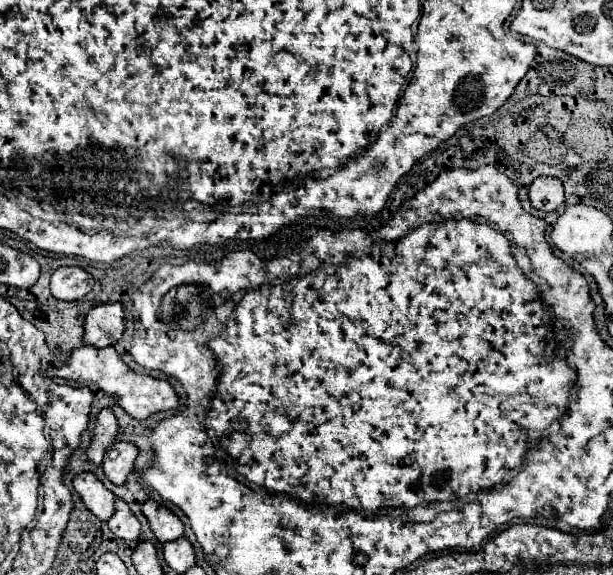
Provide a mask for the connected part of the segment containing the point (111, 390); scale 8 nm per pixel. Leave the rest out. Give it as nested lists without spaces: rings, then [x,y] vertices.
[[[94,346],[76,348],[72,352],[70,360],[60,368],[50,368],[48,376],[58,376],[58,378],[64,378],[64,380],[74,380],[74,382],[94,382],[108,396],[116,398],[118,404],[132,418],[138,418],[138,420],[144,420],[144,418],[148,418],[156,412],[174,410],[174,408],[180,406],[180,398],[178,398],[176,390],[170,386],[168,380],[152,378],[144,372],[134,372],[132,368],[128,368],[128,364],[118,356],[118,352],[112,346],[108,346],[108,348],[94,348]]]

